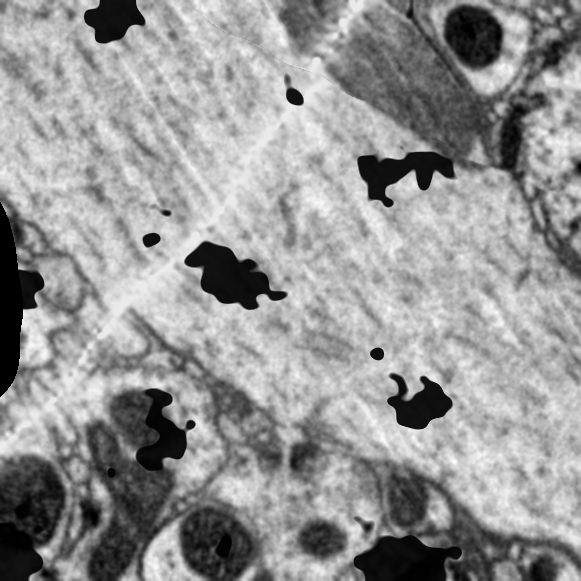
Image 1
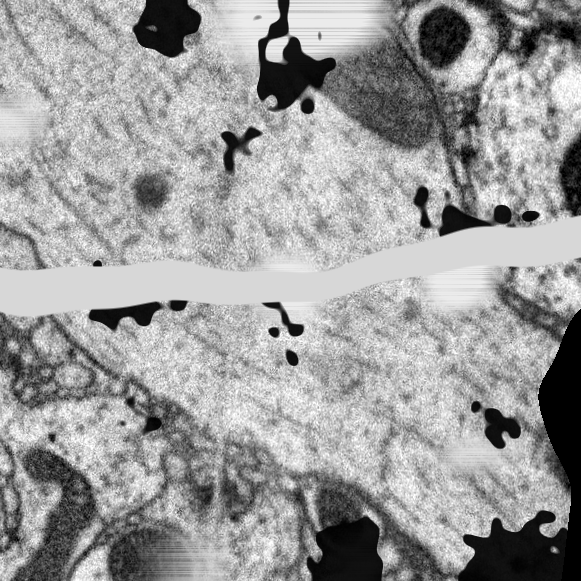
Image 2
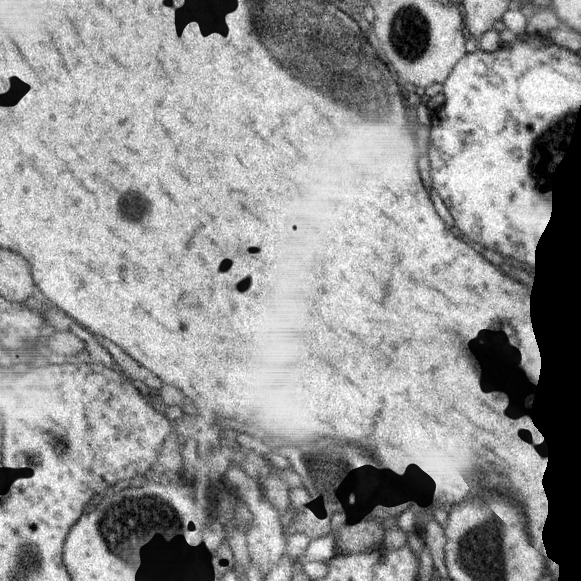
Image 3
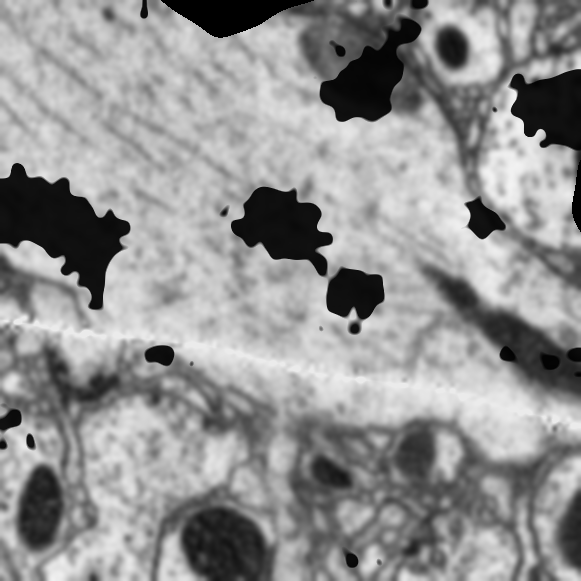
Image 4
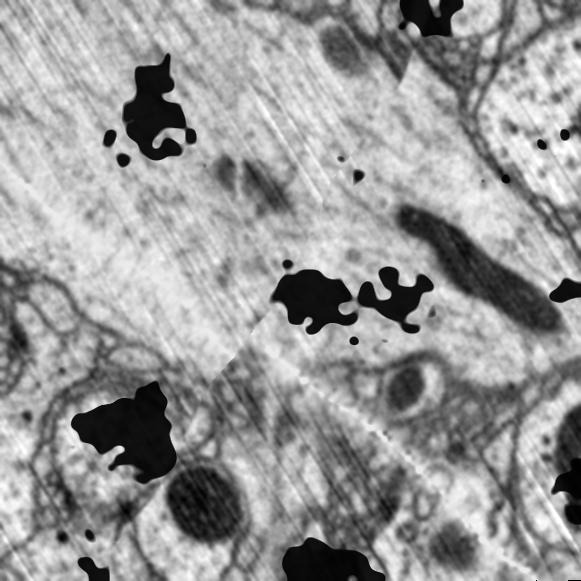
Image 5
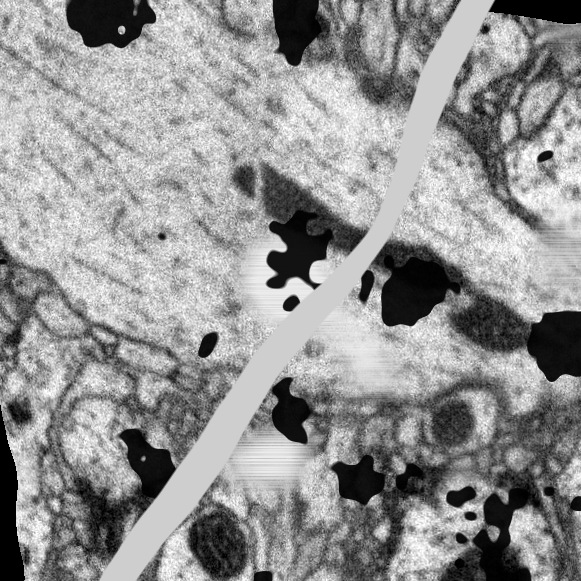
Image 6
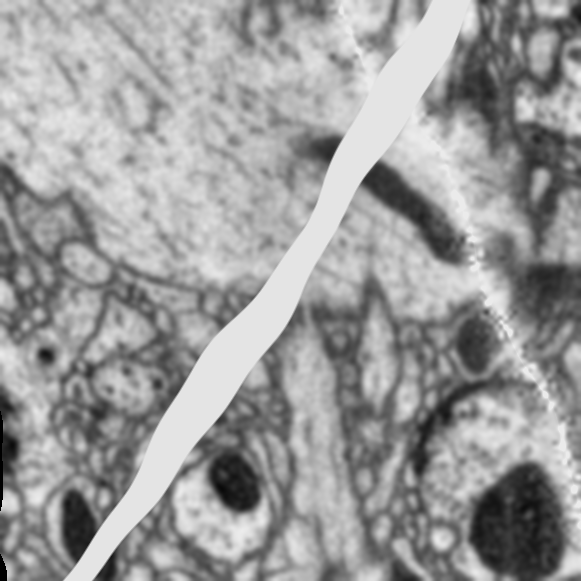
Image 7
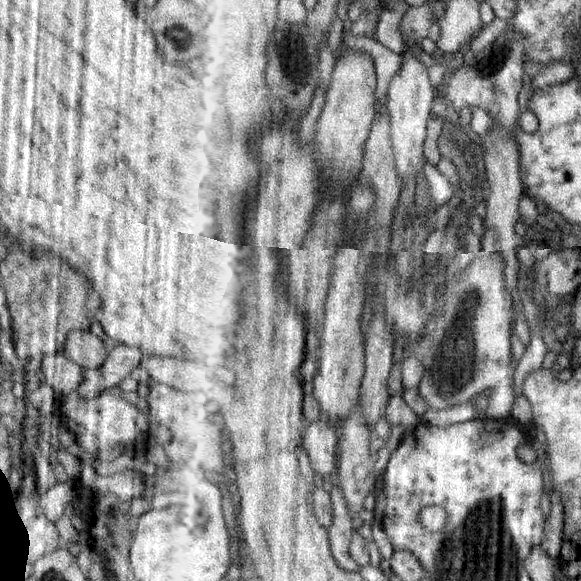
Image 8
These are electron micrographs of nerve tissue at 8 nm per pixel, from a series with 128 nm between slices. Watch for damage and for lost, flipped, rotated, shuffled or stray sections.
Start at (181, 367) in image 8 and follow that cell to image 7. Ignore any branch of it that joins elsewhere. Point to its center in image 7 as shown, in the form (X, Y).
(176, 300)

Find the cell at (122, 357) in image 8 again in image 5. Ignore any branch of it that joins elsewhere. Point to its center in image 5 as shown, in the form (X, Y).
(7, 432)

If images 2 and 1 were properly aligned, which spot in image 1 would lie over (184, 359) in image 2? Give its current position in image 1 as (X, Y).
(247, 336)

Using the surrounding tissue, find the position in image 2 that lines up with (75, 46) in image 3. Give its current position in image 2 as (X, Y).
(95, 30)

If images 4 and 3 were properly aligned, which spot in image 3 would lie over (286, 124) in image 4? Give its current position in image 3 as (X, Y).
(242, 96)

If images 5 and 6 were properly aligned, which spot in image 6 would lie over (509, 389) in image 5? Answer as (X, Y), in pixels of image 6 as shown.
(552, 445)

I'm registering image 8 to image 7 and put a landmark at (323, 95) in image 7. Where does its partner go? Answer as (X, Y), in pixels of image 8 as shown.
(290, 158)

